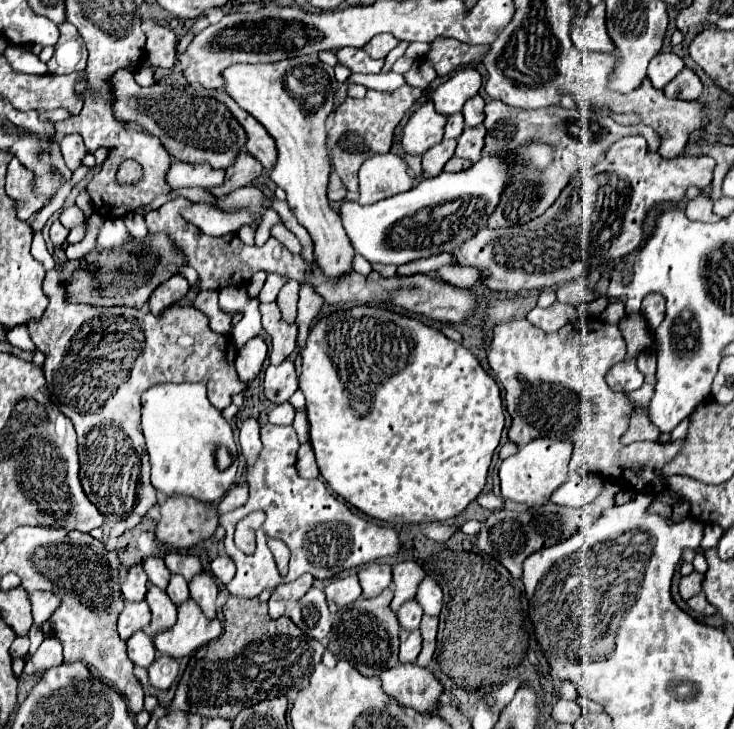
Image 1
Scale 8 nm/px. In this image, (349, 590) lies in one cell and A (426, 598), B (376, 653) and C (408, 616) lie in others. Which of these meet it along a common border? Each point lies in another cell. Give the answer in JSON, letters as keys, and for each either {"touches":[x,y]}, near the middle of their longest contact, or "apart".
{"A":"apart","B":{"touches":[349,603]},"C":"apart"}

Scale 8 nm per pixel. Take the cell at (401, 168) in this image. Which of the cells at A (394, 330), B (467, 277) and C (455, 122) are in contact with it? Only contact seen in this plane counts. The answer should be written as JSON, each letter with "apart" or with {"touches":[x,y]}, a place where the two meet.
{"A":"apart","B":"apart","C":"apart"}

